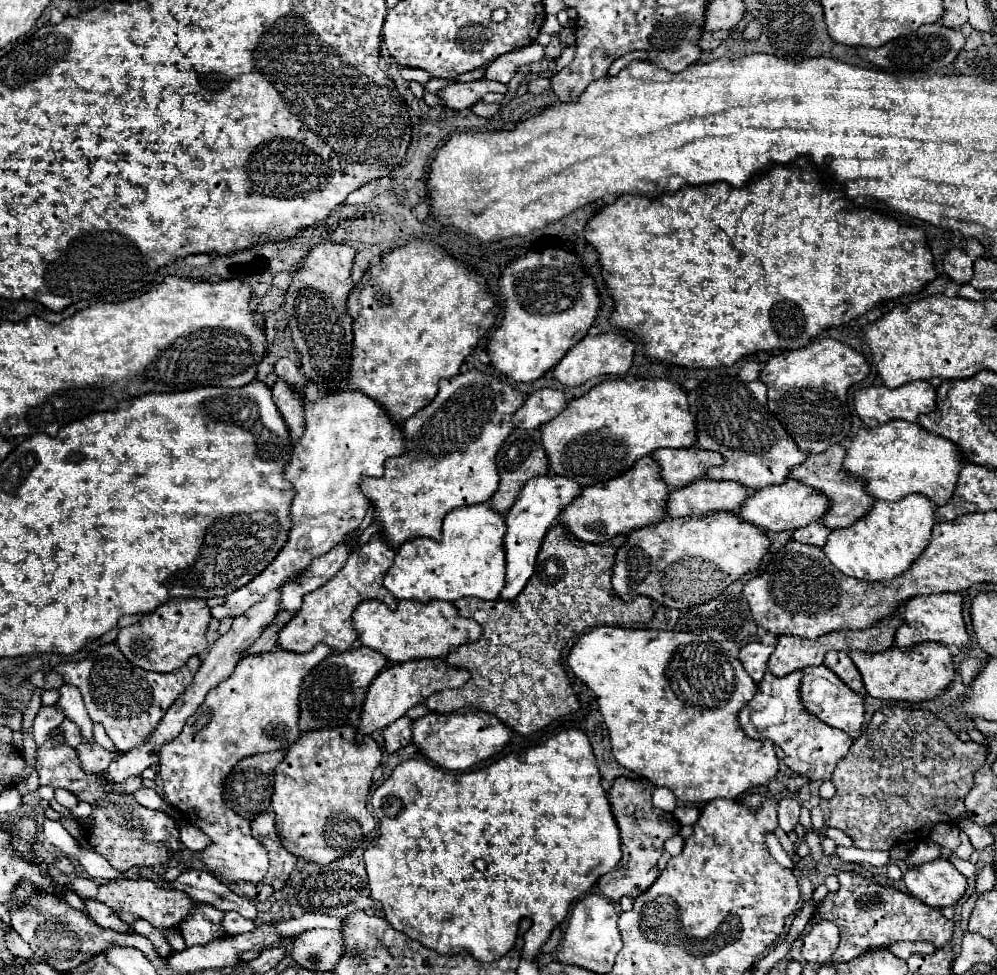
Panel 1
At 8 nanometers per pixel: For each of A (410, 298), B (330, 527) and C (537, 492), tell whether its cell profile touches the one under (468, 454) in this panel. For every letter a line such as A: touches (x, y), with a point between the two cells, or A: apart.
A: touches (434, 397)
B: touches (383, 468)
C: apart

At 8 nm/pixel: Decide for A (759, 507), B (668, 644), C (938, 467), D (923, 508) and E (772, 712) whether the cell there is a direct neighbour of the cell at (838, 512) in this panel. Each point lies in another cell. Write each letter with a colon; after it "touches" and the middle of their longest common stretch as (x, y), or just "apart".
A: touches (816, 490)
B: apart
C: touches (856, 476)
D: touches (857, 520)
E: apart

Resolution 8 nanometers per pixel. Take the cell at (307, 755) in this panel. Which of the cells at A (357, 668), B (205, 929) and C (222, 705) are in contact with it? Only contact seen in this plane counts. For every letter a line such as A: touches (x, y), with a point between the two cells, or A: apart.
A: touches (331, 727)
B: apart
C: touches (295, 742)

